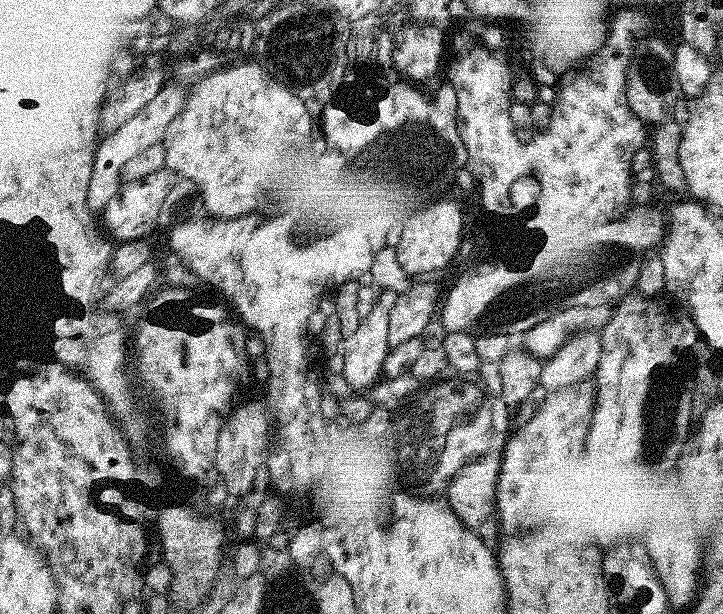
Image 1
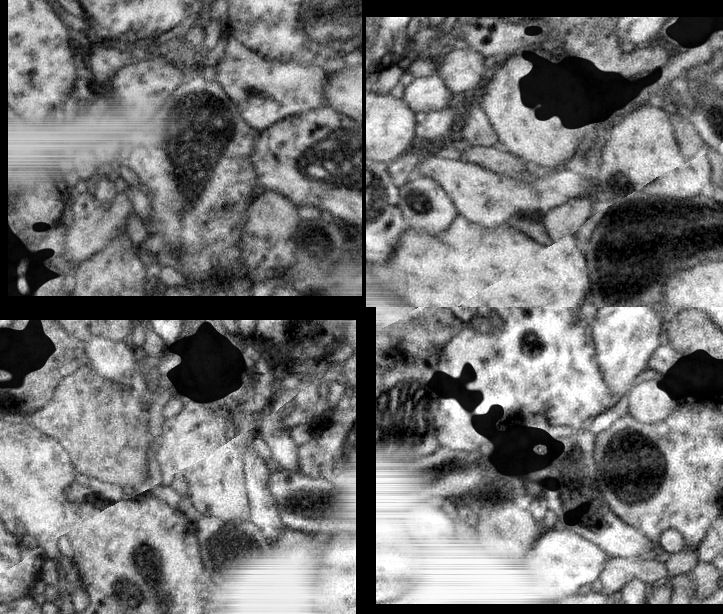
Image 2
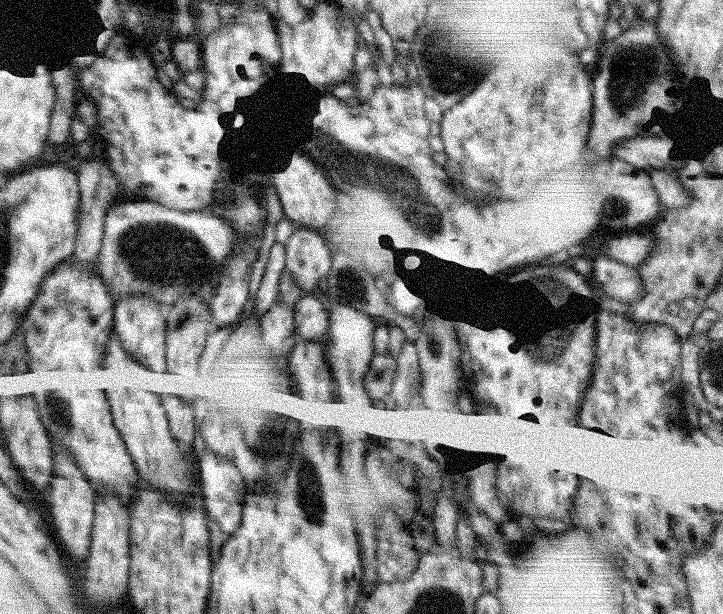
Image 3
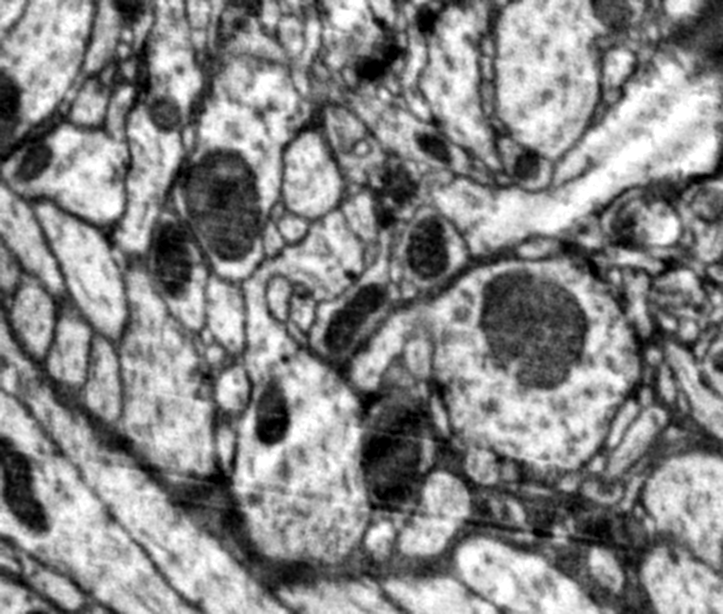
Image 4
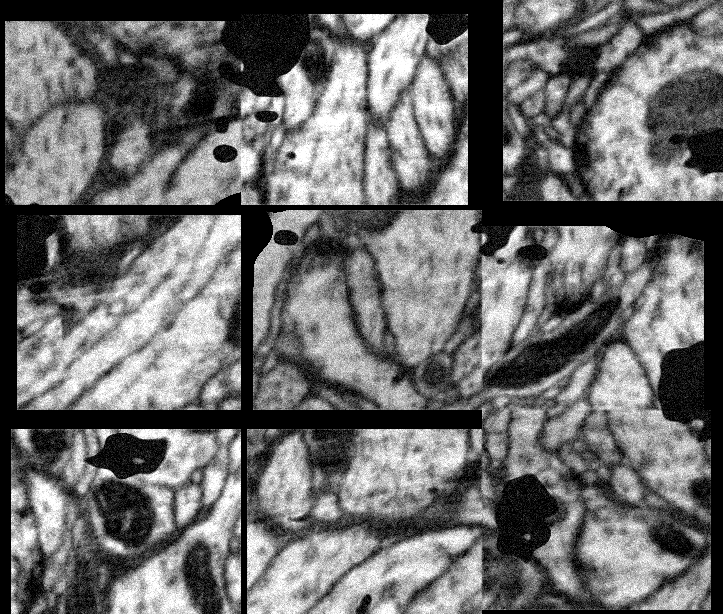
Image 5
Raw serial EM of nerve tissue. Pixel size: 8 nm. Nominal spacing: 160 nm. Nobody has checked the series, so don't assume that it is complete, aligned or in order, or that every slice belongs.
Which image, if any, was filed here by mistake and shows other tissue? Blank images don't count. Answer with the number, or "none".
2

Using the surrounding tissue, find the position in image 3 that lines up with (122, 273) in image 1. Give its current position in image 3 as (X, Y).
(607, 253)

